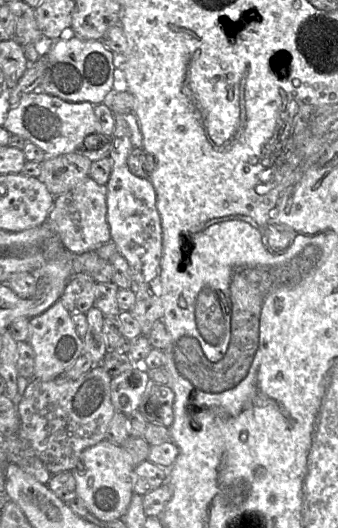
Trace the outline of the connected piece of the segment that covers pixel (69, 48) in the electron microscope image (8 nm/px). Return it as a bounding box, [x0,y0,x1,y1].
[39,37,118,103]

